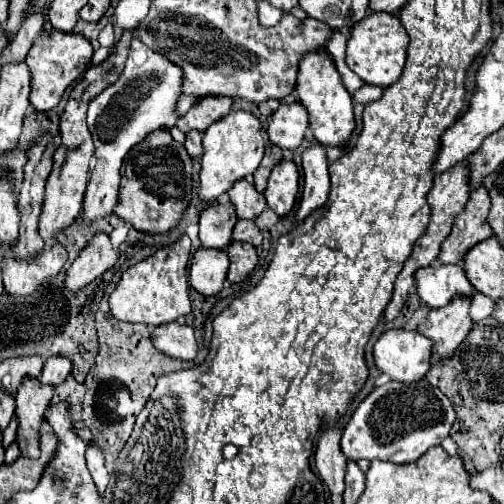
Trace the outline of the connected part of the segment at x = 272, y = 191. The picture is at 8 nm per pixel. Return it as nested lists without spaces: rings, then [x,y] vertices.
[[[283,160],[281,164],[277,164],[269,176],[269,184],[265,194],[265,200],[269,204],[269,208],[277,214],[277,216],[287,216],[297,200],[297,192],[299,192],[299,170],[291,160]]]

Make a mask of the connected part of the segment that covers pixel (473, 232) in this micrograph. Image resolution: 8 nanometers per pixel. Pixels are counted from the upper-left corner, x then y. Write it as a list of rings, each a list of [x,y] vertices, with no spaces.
[[[479,186],[471,192],[465,210],[455,218],[451,234],[441,244],[441,252],[437,256],[441,264],[463,264],[465,254],[475,246],[475,242],[483,242],[493,236],[493,230],[487,224],[487,212],[489,194]]]

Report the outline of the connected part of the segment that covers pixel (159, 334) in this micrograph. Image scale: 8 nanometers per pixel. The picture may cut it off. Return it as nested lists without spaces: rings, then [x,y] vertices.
[[[179,322],[161,324],[151,332],[151,340],[167,356],[179,360],[195,360],[197,358],[197,342],[193,328],[181,326]]]

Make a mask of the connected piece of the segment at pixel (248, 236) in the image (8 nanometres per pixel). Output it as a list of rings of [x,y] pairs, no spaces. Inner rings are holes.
[[[239,220],[235,224],[235,230],[233,230],[233,240],[249,242],[255,248],[259,248],[261,242],[263,242],[263,236],[261,236],[261,230],[255,226],[253,220]]]

